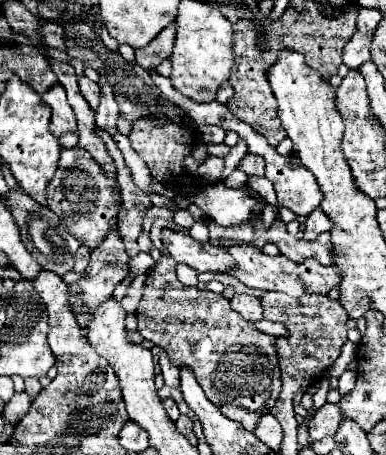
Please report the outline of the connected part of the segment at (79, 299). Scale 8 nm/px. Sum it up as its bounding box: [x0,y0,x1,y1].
[67,230,129,330]

